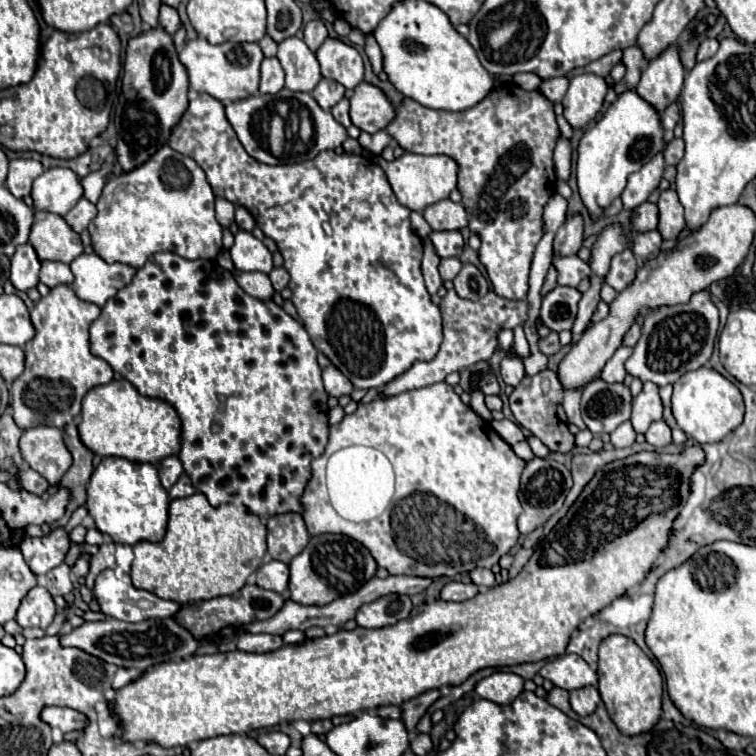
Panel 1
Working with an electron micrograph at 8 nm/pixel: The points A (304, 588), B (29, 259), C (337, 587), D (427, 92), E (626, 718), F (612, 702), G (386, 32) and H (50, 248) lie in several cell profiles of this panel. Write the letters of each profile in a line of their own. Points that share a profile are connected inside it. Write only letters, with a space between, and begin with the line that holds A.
A C
B
D G
E F
H

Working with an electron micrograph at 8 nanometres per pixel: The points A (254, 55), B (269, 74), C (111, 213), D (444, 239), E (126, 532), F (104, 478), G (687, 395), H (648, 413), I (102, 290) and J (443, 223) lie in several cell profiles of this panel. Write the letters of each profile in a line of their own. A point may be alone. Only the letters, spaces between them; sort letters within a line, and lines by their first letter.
A
B
C
D
E F
G
H
I
J

